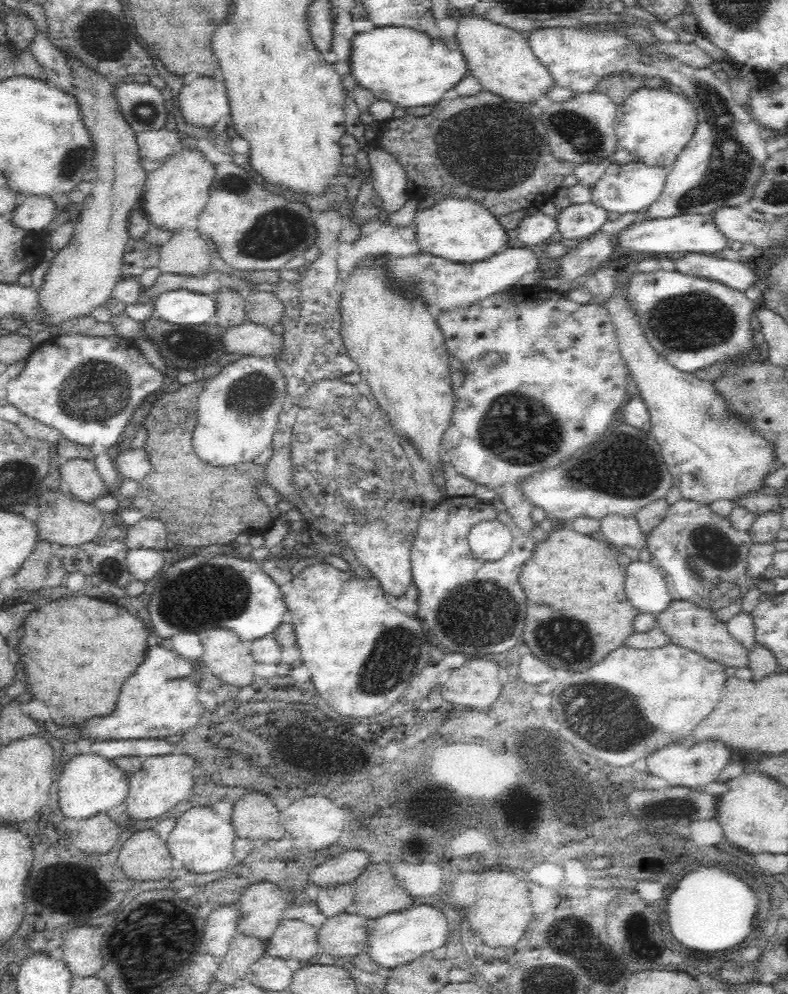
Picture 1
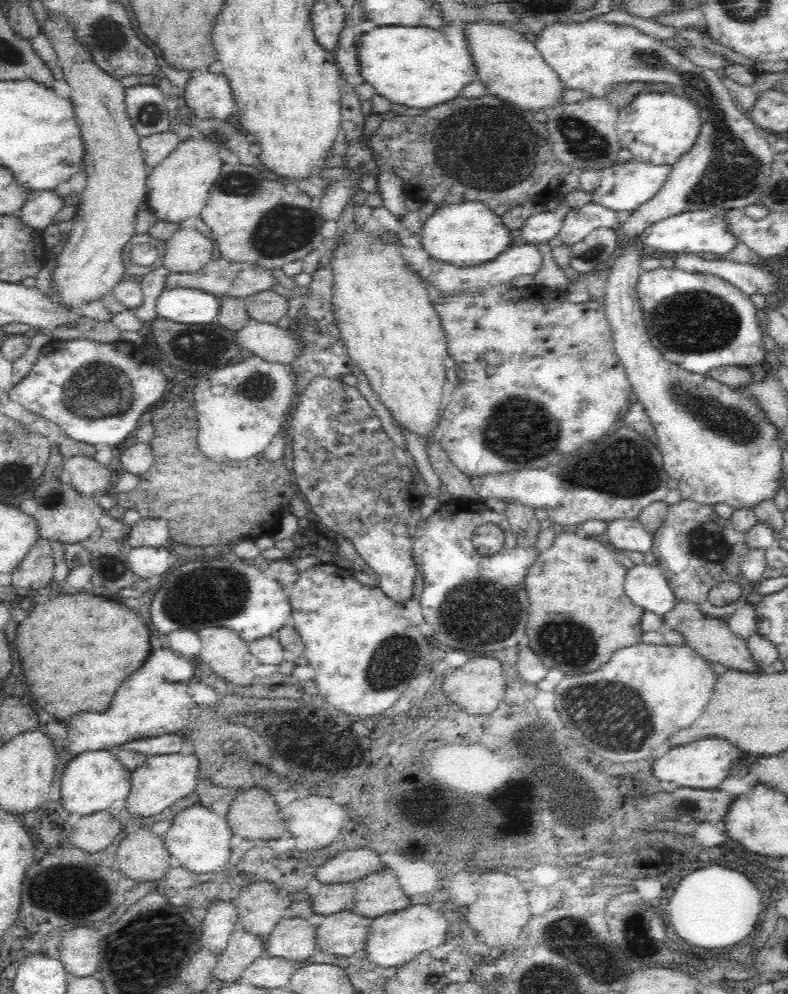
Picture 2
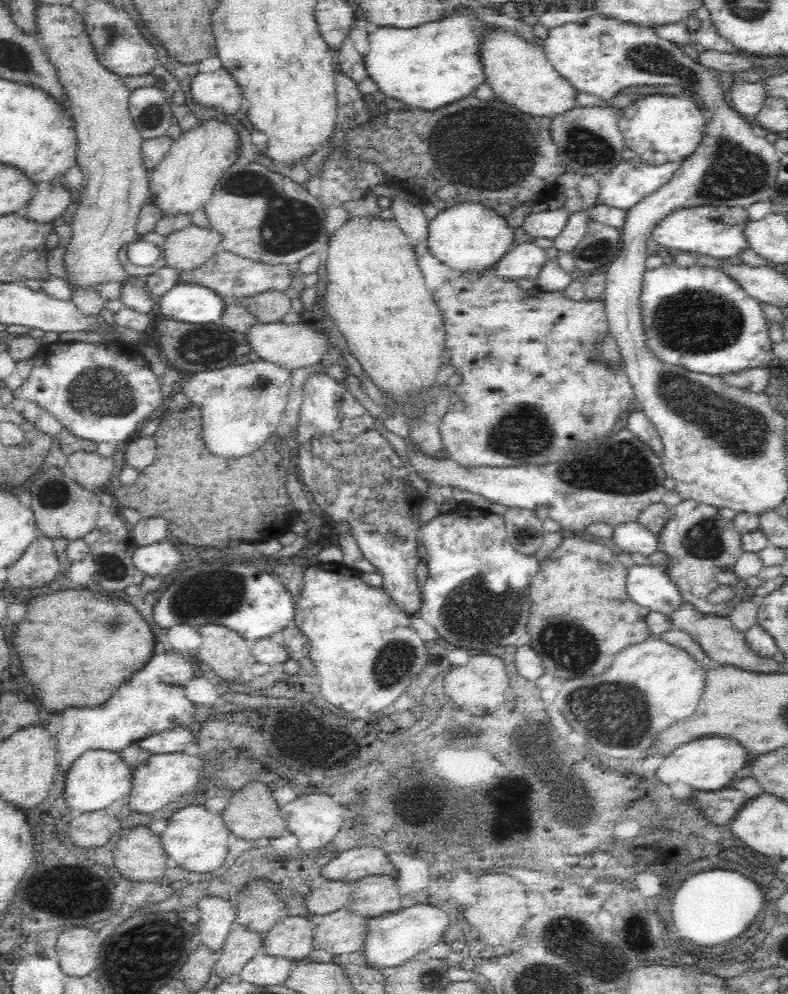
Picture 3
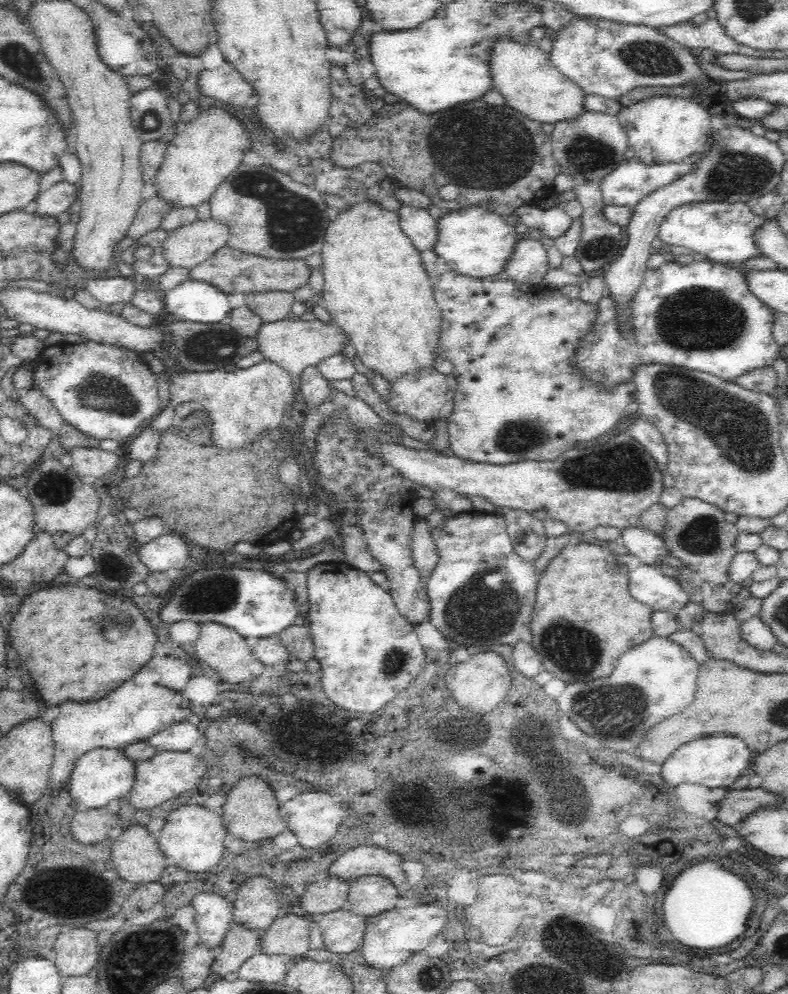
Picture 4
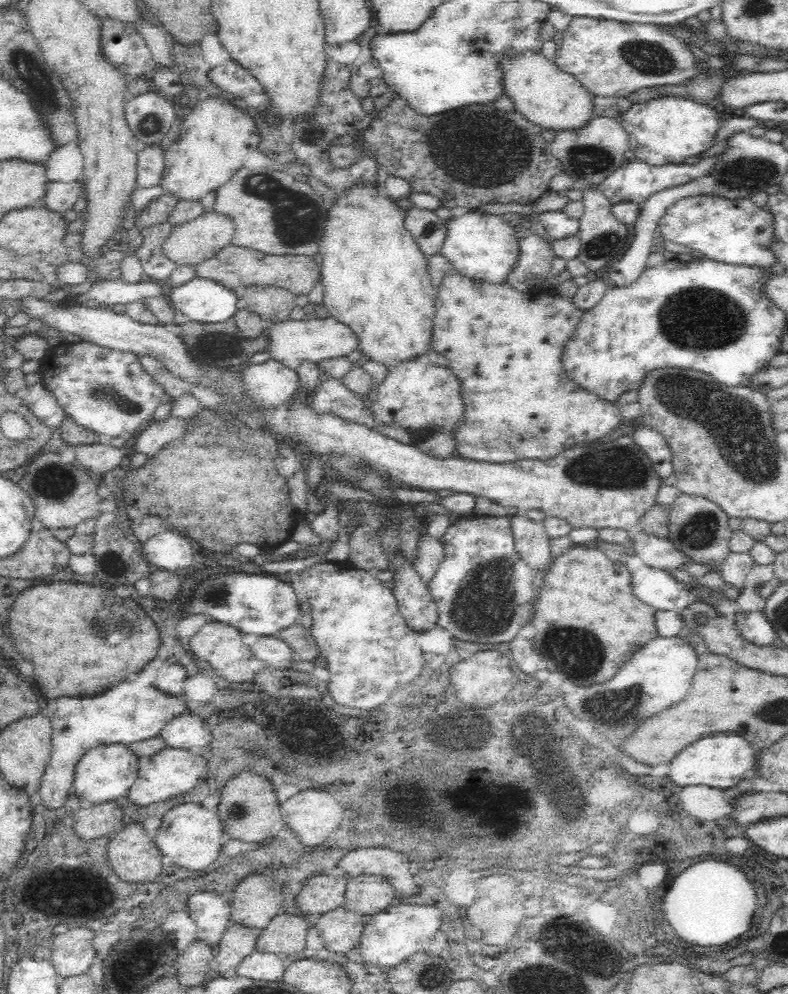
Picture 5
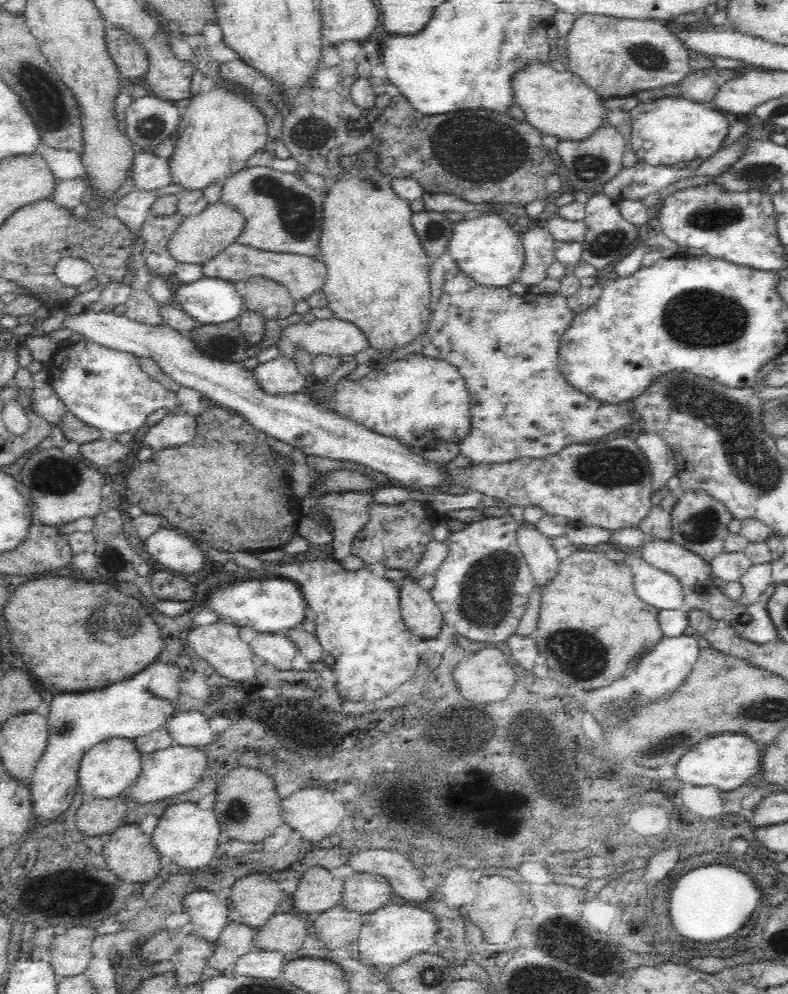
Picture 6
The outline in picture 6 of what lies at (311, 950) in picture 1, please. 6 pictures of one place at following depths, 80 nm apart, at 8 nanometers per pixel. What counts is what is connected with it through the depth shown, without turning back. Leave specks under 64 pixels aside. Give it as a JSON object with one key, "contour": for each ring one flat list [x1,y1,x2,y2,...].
{"contour":[[295,911,274,913,255,931,252,947,260,951,294,952,303,946,309,932]]}

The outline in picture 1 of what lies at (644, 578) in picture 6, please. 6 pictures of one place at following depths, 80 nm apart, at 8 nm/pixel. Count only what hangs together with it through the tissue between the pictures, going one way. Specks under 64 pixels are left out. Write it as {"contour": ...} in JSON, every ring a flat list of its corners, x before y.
{"contour":[[632,561,625,574,625,595,628,602,640,612,655,615,664,612,673,599,667,589,667,582,659,570,645,561]]}

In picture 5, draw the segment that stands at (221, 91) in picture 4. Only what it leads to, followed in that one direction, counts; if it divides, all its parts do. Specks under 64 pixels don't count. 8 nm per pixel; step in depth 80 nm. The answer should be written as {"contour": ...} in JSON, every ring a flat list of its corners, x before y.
{"contour":[[226,60,218,66,212,67,207,77,216,88,231,94,235,98,244,98,254,92,265,92,264,85,250,72,236,61]]}

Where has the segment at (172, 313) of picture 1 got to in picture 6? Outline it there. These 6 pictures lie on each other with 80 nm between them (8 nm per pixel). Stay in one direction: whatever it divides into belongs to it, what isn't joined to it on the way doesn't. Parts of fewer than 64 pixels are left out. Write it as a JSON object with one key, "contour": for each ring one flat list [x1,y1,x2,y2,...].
{"contour":[[203,277,197,282,183,284,175,292,177,304,180,304,189,316,198,320,202,325,223,324,240,318,244,312,244,297,238,290,236,284,222,278]]}

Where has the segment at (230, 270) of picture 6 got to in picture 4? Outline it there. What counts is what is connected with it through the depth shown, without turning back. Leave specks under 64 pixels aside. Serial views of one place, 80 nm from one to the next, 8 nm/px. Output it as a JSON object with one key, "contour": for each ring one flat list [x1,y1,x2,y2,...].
{"contour":[[224,246,215,254,194,266,190,277,200,282,210,282,226,293,260,292,268,290,288,291,293,293,310,284,312,268,302,258,265,258,258,254,251,254,236,247]]}

